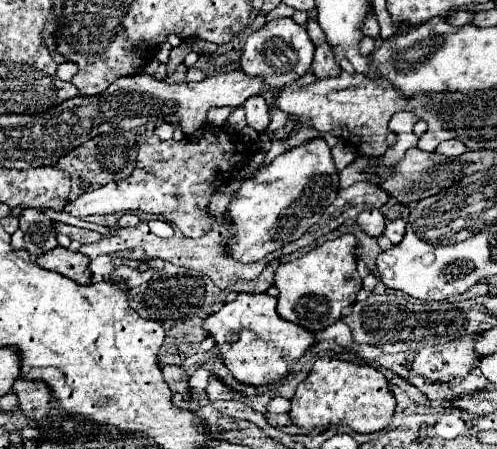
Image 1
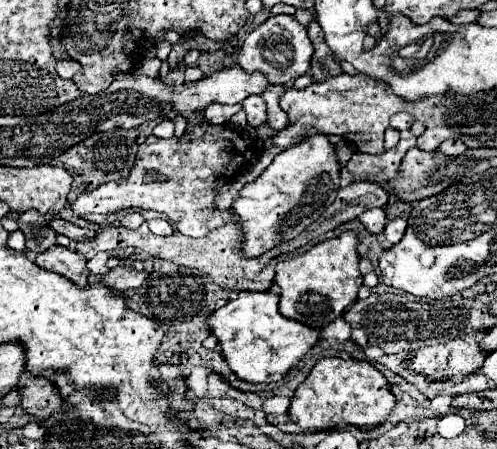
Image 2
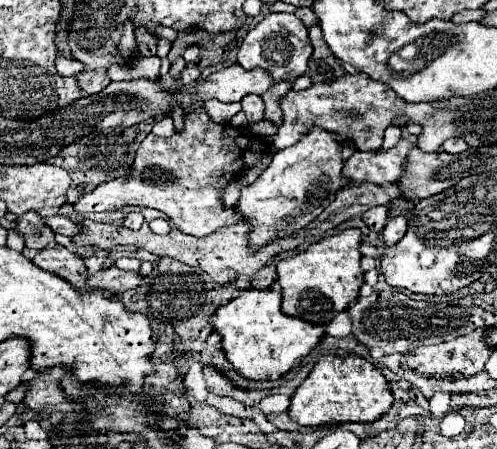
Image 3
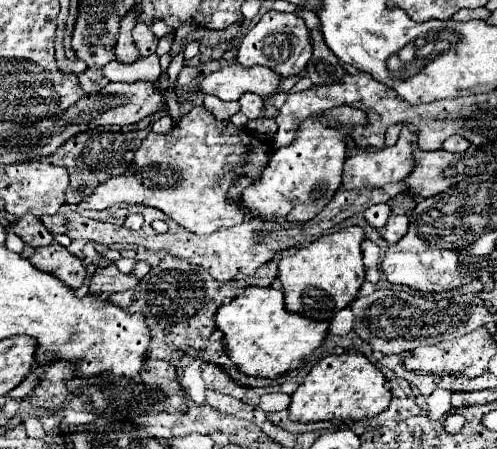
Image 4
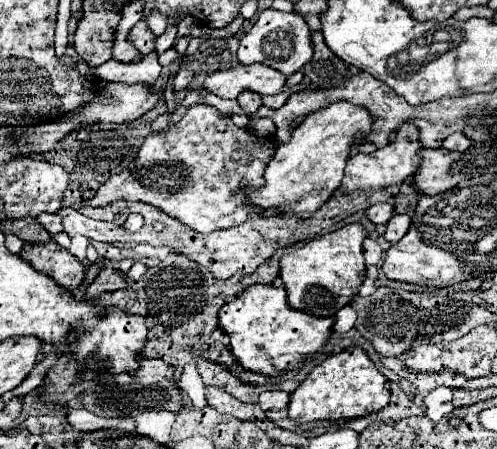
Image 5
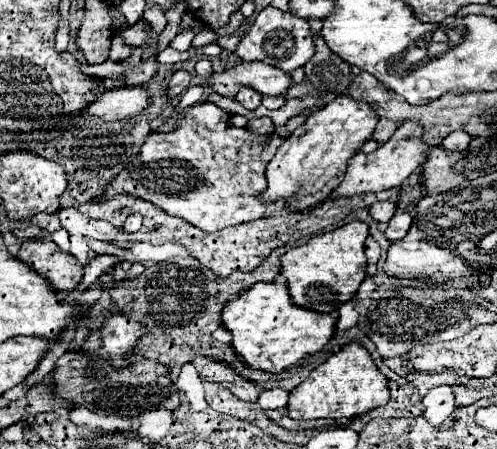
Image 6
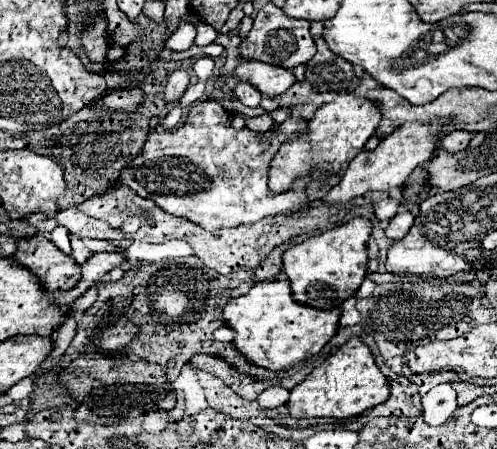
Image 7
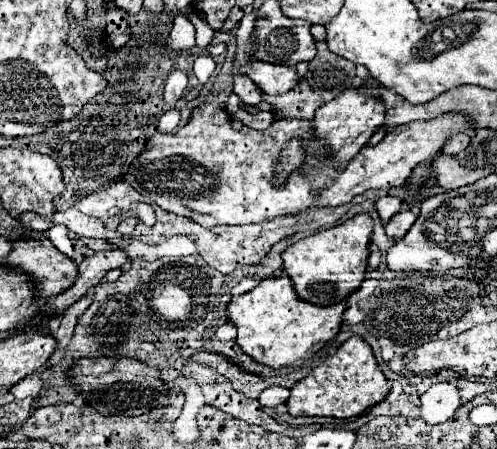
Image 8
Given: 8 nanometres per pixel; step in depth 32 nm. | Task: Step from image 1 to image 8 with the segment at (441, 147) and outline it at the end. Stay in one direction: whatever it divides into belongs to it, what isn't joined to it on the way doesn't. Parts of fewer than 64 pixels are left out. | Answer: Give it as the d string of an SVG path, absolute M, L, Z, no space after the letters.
M458 132L458 134L454 134L454 136L450 136L450 138L446 140L444 152L448 152L448 154L458 154L458 152L462 152L468 144L470 144L470 136L464 134L464 132Z

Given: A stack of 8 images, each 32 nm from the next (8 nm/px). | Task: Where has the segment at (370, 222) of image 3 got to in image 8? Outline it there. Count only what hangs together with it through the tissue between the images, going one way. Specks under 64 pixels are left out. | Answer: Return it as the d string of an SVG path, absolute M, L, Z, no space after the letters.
M382 196L376 200L376 212L382 218L382 222L388 222L400 208L402 208L402 200L394 196Z

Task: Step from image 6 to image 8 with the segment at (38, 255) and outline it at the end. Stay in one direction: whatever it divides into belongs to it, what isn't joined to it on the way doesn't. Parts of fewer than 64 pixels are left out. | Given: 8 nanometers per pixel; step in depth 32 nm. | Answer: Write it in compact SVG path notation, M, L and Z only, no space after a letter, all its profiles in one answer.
M40 236L40 238L20 238L14 242L14 250L10 252L10 256L6 258L6 262L12 266L12 268L20 268L24 270L34 282L36 282L36 290L40 296L56 296L60 292L64 292L66 288L70 288L74 284L74 280L78 278L78 264L64 256L60 250L54 248L54 244L46 238L46 236Z

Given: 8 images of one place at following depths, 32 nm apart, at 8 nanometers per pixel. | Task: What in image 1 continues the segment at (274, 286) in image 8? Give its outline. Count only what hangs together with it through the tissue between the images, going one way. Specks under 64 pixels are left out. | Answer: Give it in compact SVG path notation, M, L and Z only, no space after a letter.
M238 294L216 314L210 314L202 326L208 336L214 338L218 354L232 376L252 386L266 386L282 380L290 372L290 366L314 342L314 334L276 314L276 298L270 294Z

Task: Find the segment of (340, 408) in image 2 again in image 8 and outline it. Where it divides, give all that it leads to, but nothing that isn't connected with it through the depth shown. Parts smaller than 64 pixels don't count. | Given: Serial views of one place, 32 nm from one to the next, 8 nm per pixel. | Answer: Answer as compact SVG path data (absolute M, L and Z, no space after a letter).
M348 338L336 354L328 356L320 366L316 366L304 380L300 380L292 390L286 402L292 416L334 416L334 418L352 418L360 416L378 402L382 402L390 392L388 380L378 368L372 348L360 338Z

